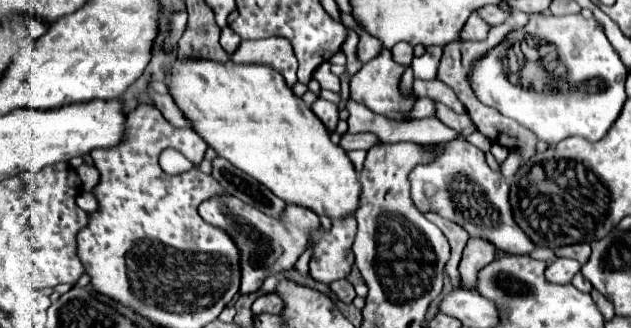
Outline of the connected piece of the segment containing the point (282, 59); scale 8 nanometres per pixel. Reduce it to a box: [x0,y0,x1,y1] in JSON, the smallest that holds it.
[231,37,297,87]

